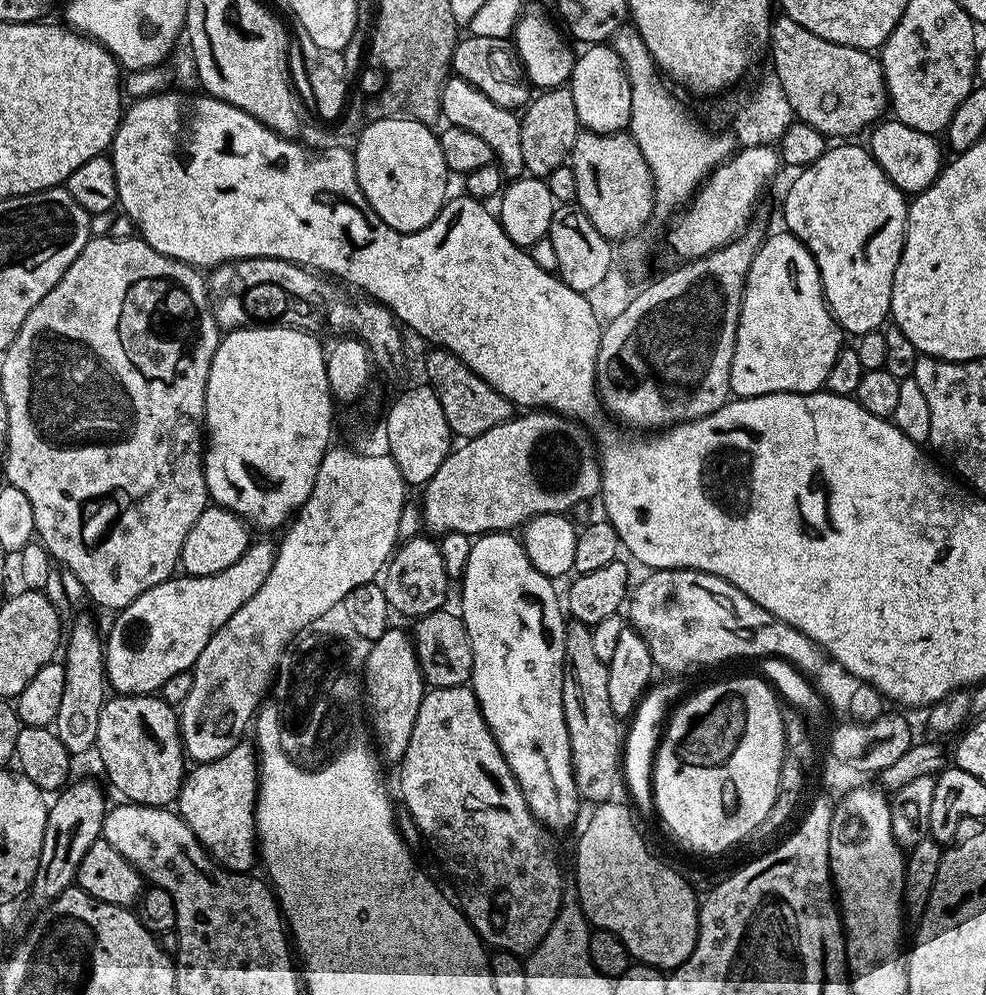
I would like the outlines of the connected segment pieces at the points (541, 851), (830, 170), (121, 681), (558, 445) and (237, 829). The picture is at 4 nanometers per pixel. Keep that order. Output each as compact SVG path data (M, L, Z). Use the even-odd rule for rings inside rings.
M459 684L458 686L446 686L445 688L429 687L422 698L422 706L418 706L418 718L414 718L414 731L410 734L410 746L406 746L406 754L398 765L400 771L400 792L404 795L404 808L412 815L416 828L428 839L434 855L440 859L446 875L452 879L456 887L455 899L458 907L463 912L476 935L489 949L502 952L514 952L517 954L531 953L533 948L539 946L542 938L550 930L550 926L556 921L565 899L564 880L560 877L560 864L556 861L556 848L548 841L549 833L539 820L532 817L530 806L526 806L526 798L502 754L498 750L498 742L494 734L486 726L486 718L482 718L482 710L478 698L473 694L471 687Z
M854 142L837 143L840 144L837 148L825 147L818 162L814 162L809 168L799 169L793 175L796 177L784 196L783 227L808 247L818 266L828 309L845 333L857 337L877 331L889 319L894 270L904 249L910 200L898 186L894 186L894 182L890 182L890 178L884 173L882 166L878 166L867 147L860 145L859 148L850 143Z
M253 539L244 557L218 574L173 575L158 586L150 586L136 601L117 611L112 629L106 632L104 669L108 686L121 696L146 696L163 689L174 674L182 674L196 665L206 642L254 594L258 594L270 566L274 566L277 545L268 540Z
M528 410L523 414L513 415L512 419L502 422L498 426L494 426L490 430L486 430L481 436L473 436L465 439L461 446L453 447L448 456L442 462L442 466L438 466L438 474L434 474L434 478L430 478L427 484L423 485L424 492L424 520L428 523L427 531L432 534L443 534L445 532L461 532L473 538L485 532L512 532L519 529L528 521L541 516L547 512L558 512L561 514L571 513L571 508L576 508L579 504L584 504L587 500L596 500L600 494L600 461L598 459L598 448L588 437L588 432L583 423L577 422L575 419L567 416L561 416L558 412L551 410Z
M241 742L230 750L230 754L222 754L209 764L196 764L190 774L185 775L184 784L178 797L178 814L190 826L190 830L198 838L198 842L209 856L222 868L229 872L251 873L252 863L258 860L256 843L256 786L258 783L258 757L251 743Z

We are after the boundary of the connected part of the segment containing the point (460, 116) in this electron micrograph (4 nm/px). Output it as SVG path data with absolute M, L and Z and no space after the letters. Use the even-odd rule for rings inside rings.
M455 74L449 75L440 95L440 110L443 119L453 128L470 130L470 134L478 134L486 146L490 146L495 163L508 180L518 180L525 175L521 151L520 119L511 108L498 106L498 102L490 102L482 90L478 90L470 82Z

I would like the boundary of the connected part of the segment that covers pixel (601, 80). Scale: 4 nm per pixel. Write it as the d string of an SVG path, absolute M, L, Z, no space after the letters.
M608 42L585 47L583 51L577 55L570 81L581 129L598 134L625 131L632 117L632 91L622 58Z

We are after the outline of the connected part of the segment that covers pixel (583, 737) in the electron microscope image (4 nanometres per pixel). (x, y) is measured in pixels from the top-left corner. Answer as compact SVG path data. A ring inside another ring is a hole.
M569 623L564 629L564 681L562 706L566 714L566 730L570 734L574 786L581 801L595 806L613 799L616 783L622 780L622 749L625 737L621 721L610 710L606 686L608 665L594 651L594 638L587 624Z

